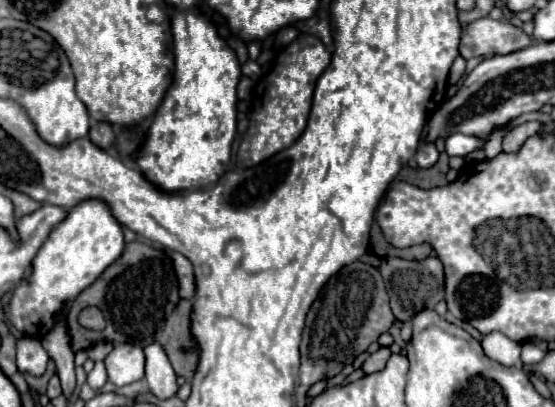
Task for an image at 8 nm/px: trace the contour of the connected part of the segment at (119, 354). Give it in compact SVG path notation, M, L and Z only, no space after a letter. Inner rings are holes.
M132 343L116 345L106 357L106 369L108 369L108 379L118 387L144 379L142 347Z

